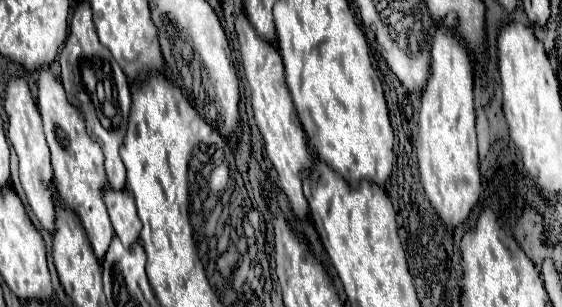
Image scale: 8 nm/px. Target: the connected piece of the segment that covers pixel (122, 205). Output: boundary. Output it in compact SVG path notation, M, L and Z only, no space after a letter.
M108 187L104 191L104 203L108 207L108 215L116 237L126 249L130 249L138 241L142 229L132 195L128 191L114 191Z

